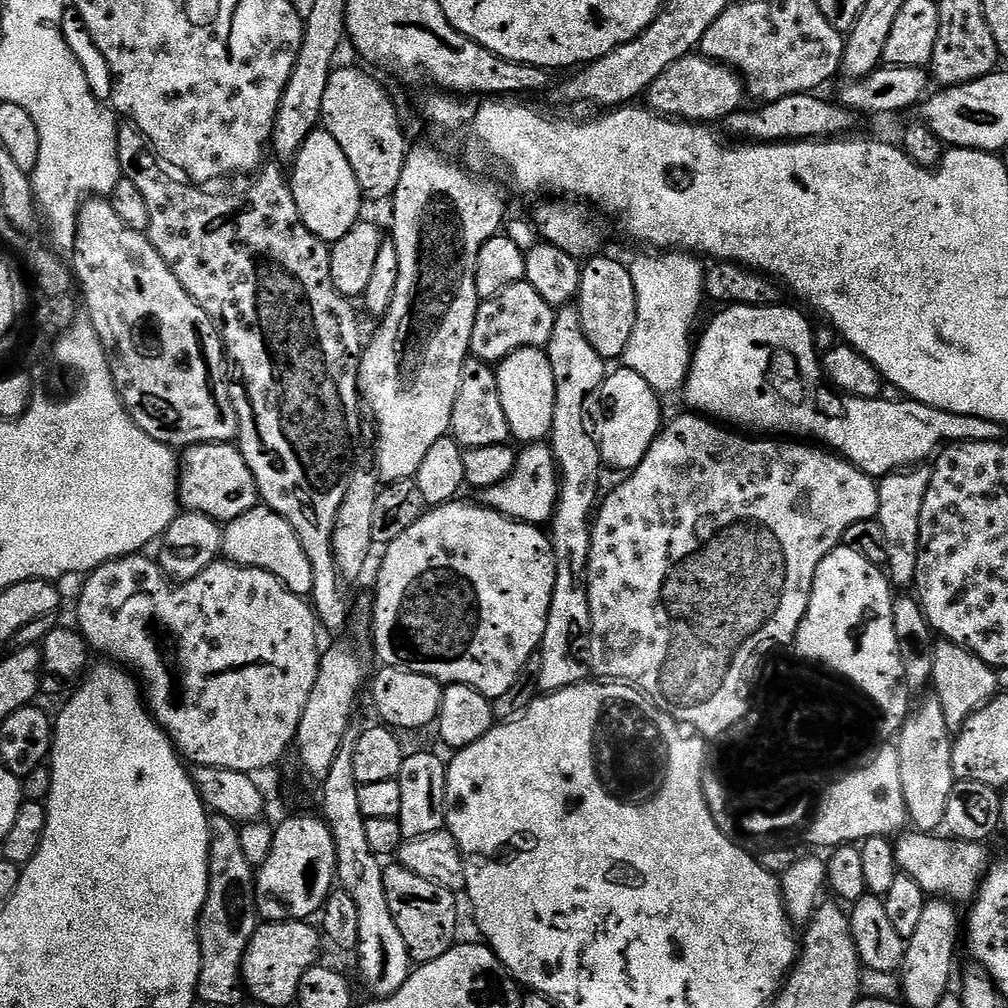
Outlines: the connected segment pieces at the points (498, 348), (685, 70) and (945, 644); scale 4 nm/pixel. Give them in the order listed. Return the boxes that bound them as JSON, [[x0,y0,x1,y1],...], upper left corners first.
[[470,282,557,365],[646,54,746,122],[931,639,998,730]]

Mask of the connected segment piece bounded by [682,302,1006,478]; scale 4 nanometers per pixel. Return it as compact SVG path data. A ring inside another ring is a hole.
M777 302L771 306L728 306L709 322L704 337L698 342L695 341L692 364L688 367L688 376L684 379L682 389L682 397L684 396L685 402L692 407L689 409L693 413L703 414L713 421L723 422L752 434L771 434L776 438L803 438L805 441L827 446L833 453L839 454L855 468L860 468L873 478L883 478L897 470L923 465L927 461L924 459L928 455L931 457L943 444L1005 439L1005 425L996 424L986 418L938 410L934 406L919 404L917 400L907 398L867 400L833 390L825 377L822 360L818 355L814 327L812 328L811 322L799 312L799 307L783 308L782 304Z

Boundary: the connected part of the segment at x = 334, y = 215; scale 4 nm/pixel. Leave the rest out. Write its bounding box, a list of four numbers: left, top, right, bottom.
[290,130,366,242]

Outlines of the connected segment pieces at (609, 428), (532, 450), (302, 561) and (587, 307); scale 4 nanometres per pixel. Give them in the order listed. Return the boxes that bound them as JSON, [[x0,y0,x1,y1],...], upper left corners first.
[[594,366,661,474],[482,443,560,526],[223,506,314,598],[578,255,636,362]]

